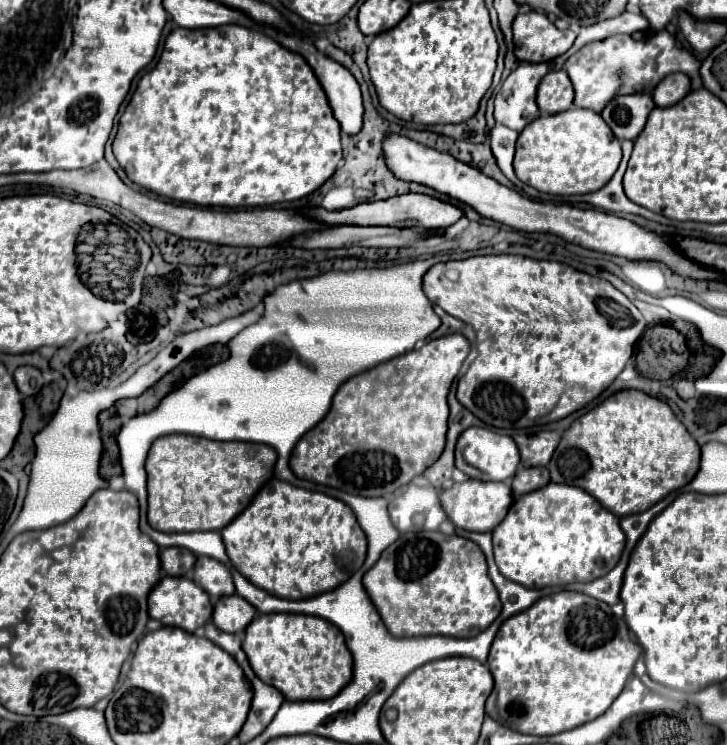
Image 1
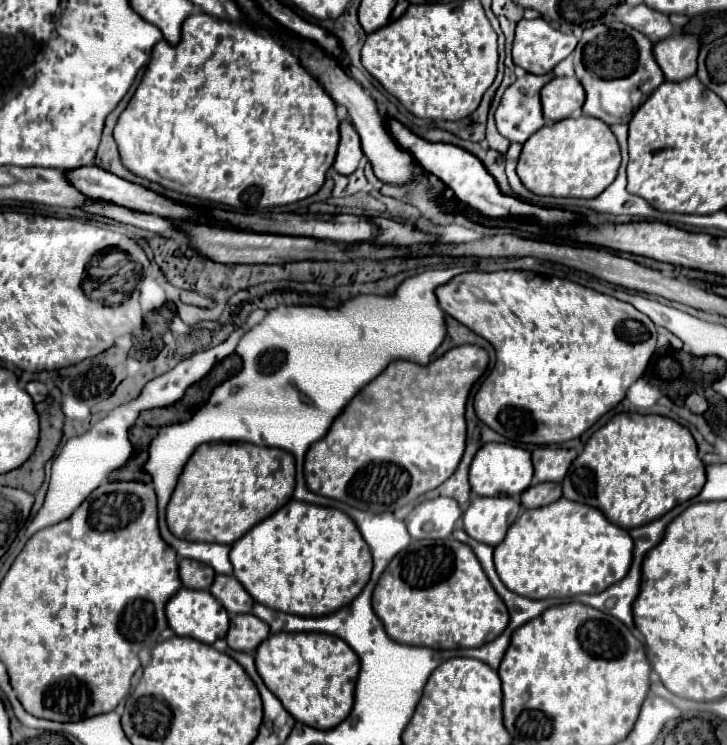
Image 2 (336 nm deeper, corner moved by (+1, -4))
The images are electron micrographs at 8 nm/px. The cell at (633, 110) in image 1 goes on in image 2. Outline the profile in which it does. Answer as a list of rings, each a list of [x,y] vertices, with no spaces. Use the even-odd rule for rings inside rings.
[[[622,22],[596,24],[584,30],[572,58],[576,78],[586,90],[584,114],[600,118],[608,126],[628,124],[634,110],[664,82],[664,74],[652,54],[652,42]]]

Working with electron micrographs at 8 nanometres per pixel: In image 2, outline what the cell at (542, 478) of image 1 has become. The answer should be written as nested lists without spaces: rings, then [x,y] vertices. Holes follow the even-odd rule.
[[[542,482],[542,484],[532,484],[524,494],[522,494],[522,506],[526,510],[532,508],[542,508],[548,506],[550,502],[556,502],[562,498],[562,486],[556,482]]]

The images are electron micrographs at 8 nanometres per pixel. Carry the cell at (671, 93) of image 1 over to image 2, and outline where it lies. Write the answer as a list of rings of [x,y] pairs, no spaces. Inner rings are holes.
[[[676,30],[670,38],[656,42],[652,48],[656,62],[664,72],[664,78],[670,82],[680,82],[696,74],[698,50],[698,38],[692,34],[684,34],[680,30]]]

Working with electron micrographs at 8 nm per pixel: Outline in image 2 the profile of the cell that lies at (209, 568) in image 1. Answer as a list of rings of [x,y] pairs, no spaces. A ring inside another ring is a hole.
[[[216,576],[216,582],[210,586],[210,592],[230,614],[252,612],[254,598],[244,590],[244,586],[240,586],[234,576]]]

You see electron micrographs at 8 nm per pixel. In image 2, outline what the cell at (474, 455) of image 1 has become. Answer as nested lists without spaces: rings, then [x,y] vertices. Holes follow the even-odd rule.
[[[484,444],[470,466],[470,486],[478,496],[518,496],[532,484],[530,452],[512,444]]]

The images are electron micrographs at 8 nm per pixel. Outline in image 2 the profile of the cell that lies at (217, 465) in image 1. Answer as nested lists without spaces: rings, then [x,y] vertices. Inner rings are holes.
[[[244,442],[200,446],[184,466],[166,510],[172,534],[182,540],[234,544],[252,526],[292,500],[294,456],[286,450]]]

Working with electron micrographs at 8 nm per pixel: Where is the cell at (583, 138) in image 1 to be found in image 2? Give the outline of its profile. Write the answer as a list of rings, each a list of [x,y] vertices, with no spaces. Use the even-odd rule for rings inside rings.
[[[592,116],[566,118],[542,126],[524,144],[518,160],[522,184],[538,196],[594,198],[606,190],[620,168],[620,148],[610,126]]]

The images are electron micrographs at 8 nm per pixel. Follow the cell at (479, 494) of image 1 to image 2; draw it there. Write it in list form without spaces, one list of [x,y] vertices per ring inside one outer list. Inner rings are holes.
[[[478,496],[462,516],[464,530],[468,536],[480,540],[482,544],[498,546],[504,540],[508,528],[518,518],[518,512],[520,502],[512,496]]]

